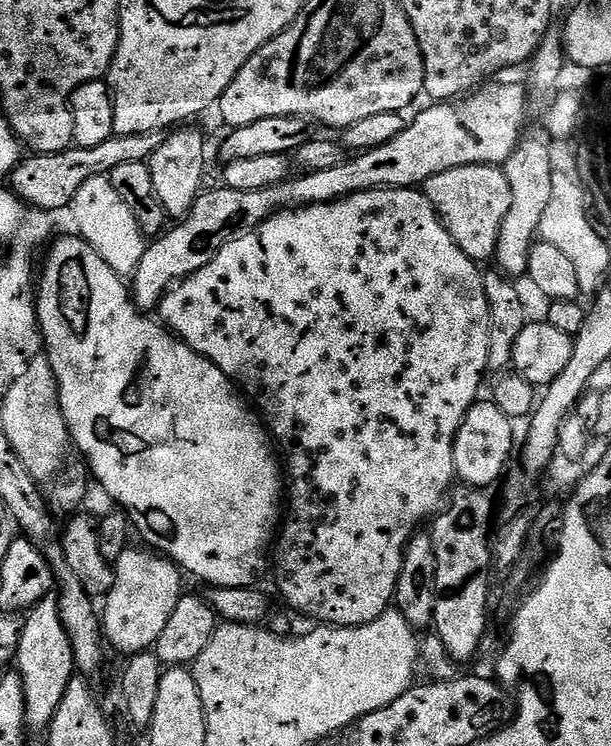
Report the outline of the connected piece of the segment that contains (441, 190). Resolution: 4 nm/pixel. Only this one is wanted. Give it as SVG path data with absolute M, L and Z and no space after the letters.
M471 164L434 174L422 191L439 214L444 229L466 255L477 262L491 261L496 255L498 238L510 210L510 182L503 167L494 164Z

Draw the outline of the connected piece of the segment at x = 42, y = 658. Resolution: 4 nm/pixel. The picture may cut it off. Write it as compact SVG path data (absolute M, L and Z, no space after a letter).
M55 598L39 600L23 617L22 623L24 629L20 635L20 645L14 664L15 667L20 667L18 675L24 683L24 705L29 729L44 730L51 724L62 702L62 694L66 694L66 686L74 679L76 664L72 661L70 638L66 634L66 626L62 626Z

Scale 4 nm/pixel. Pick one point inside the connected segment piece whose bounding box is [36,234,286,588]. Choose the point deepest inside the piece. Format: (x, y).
(166, 433)

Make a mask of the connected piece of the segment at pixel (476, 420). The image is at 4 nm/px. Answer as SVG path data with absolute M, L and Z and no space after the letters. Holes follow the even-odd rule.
M477 399L476 403L470 406L462 426L458 426L458 434L454 438L455 479L469 488L491 489L491 484L503 474L508 459L511 456L513 459L518 436L516 440L512 428L514 428L514 421L506 414L502 414L502 410L498 410L495 400ZM512 447L514 447L513 452Z

